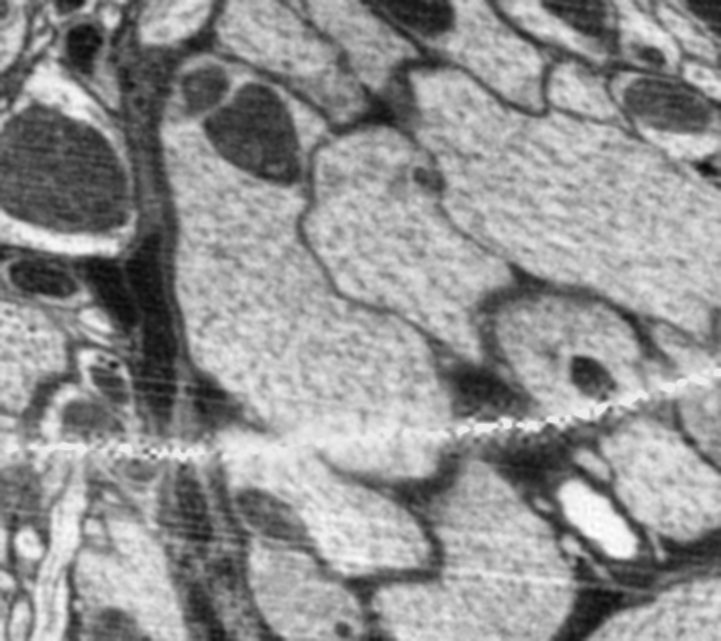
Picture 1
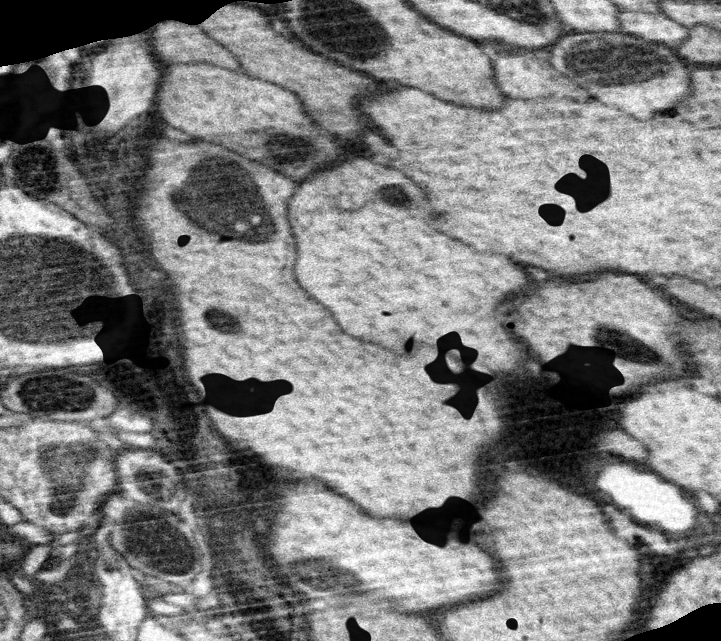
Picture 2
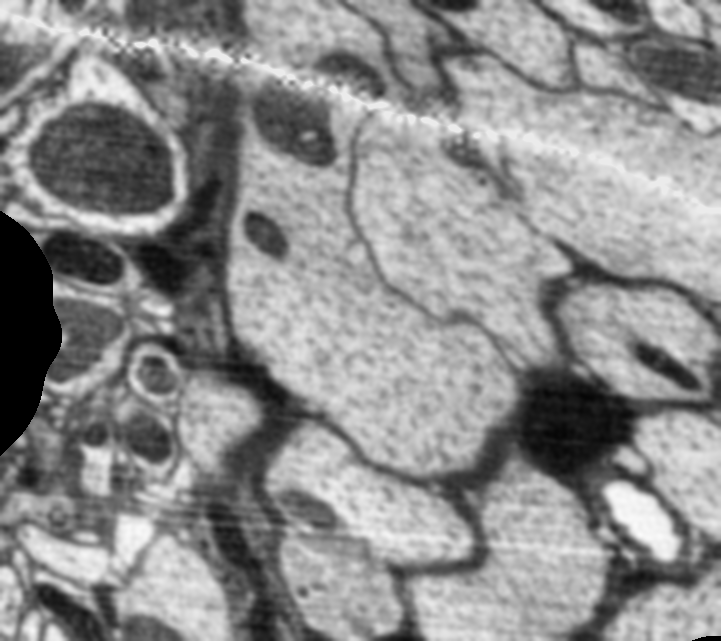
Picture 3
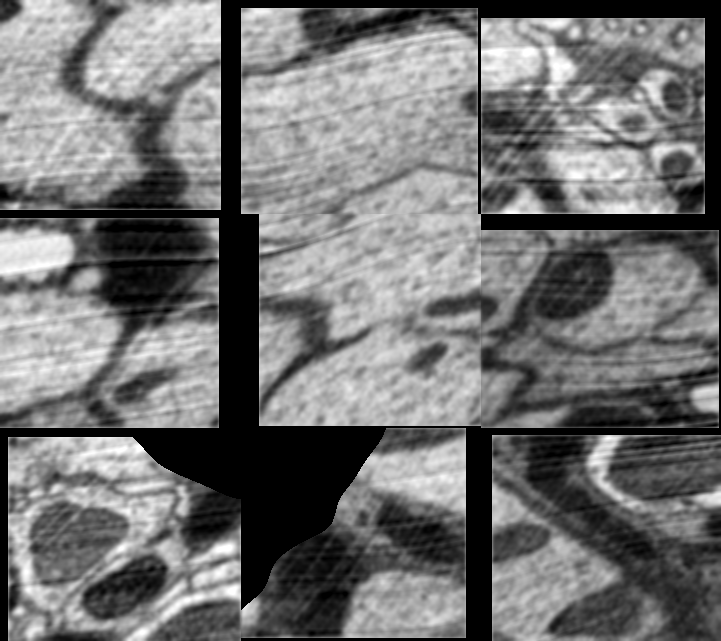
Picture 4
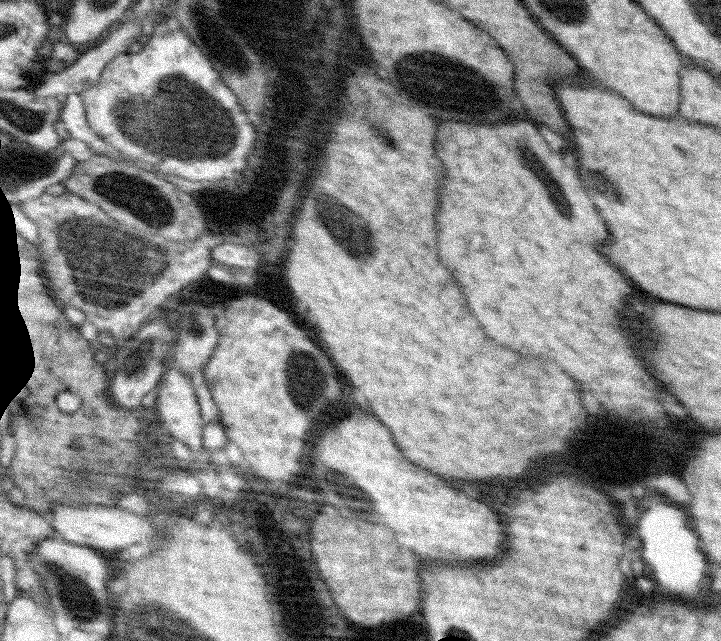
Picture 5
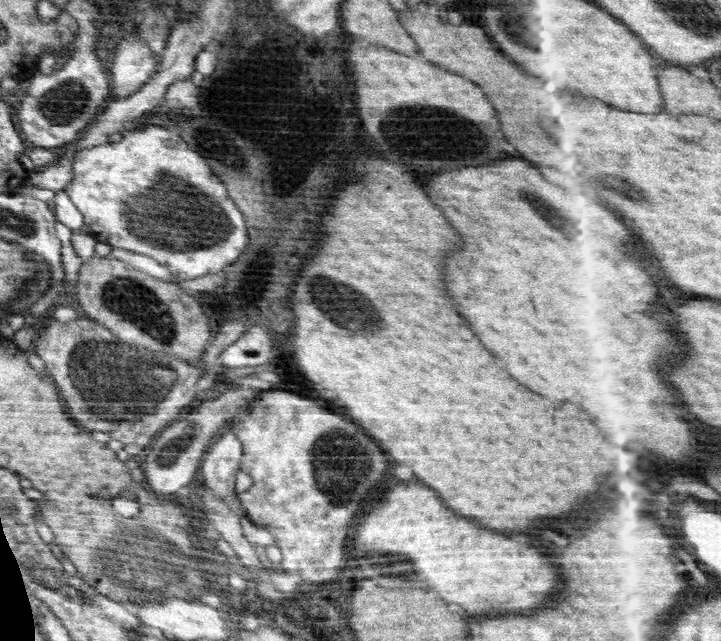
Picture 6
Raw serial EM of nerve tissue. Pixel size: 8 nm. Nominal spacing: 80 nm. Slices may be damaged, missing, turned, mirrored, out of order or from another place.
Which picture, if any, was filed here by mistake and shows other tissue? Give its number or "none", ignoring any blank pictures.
none

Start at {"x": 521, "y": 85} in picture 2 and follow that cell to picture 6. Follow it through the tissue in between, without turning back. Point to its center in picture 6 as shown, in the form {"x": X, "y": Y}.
{"x": 682, "y": 93}

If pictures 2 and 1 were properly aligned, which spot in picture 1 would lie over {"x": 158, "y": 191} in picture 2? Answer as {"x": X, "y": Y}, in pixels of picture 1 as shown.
{"x": 199, "y": 111}

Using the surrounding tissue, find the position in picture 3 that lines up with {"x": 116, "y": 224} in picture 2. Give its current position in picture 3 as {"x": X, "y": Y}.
{"x": 180, "y": 109}

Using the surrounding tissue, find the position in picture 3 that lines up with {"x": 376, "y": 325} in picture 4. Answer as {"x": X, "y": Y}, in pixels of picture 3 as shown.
{"x": 550, "y": 240}

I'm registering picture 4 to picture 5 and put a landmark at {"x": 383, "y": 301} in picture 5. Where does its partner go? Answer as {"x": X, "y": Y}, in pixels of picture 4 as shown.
{"x": 398, "y": 105}

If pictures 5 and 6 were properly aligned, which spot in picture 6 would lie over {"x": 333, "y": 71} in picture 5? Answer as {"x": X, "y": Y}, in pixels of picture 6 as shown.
{"x": 322, "y": 142}

